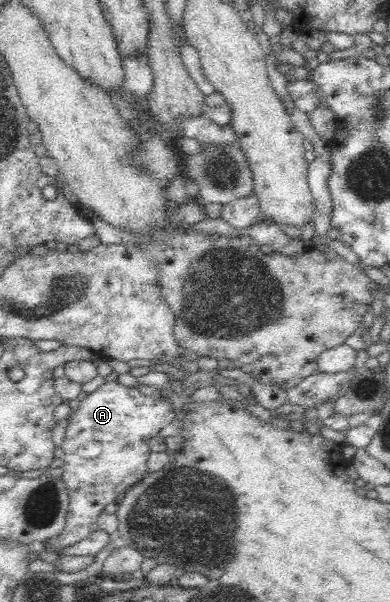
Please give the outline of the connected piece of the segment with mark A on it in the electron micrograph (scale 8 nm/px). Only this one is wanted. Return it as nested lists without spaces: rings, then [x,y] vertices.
[[[118,380],[106,382],[95,392],[84,395],[77,404],[74,404],[73,411],[69,416],[66,436],[64,438],[60,455],[64,459],[61,466],[63,470],[62,480],[71,494],[71,508],[66,514],[66,526],[56,536],[44,542],[44,548],[51,546],[55,552],[61,552],[66,547],[78,544],[80,540],[88,538],[93,532],[99,530],[98,518],[106,510],[109,504],[118,505],[125,498],[126,492],[139,484],[149,473],[148,456],[152,450],[148,447],[151,438],[158,437],[160,431],[166,428],[175,417],[176,406],[170,406],[169,400],[164,396],[160,399],[146,397],[138,389],[126,388],[118,383]]]

